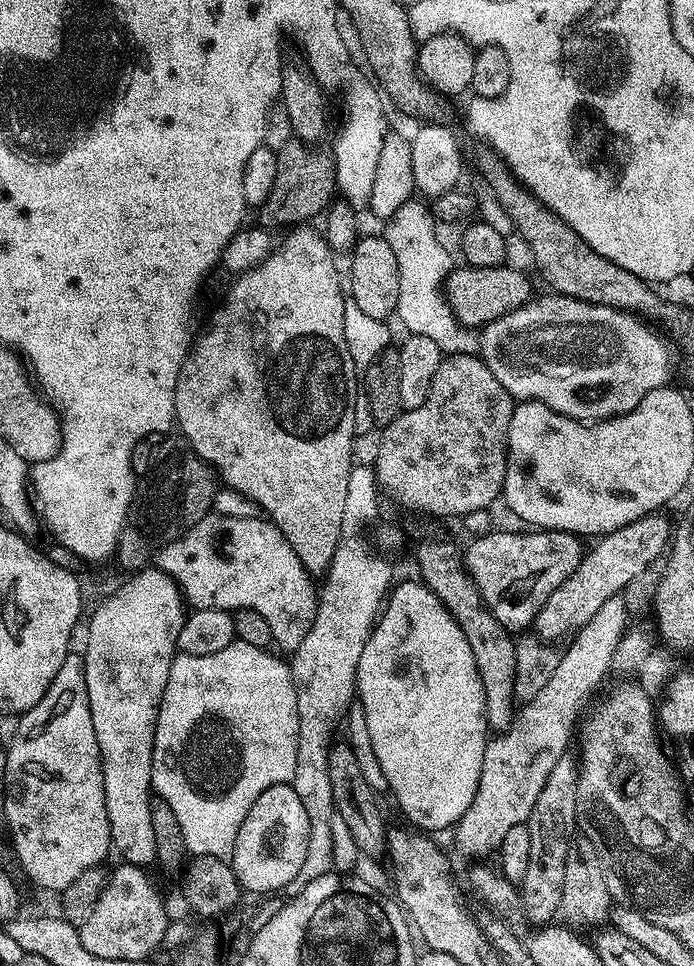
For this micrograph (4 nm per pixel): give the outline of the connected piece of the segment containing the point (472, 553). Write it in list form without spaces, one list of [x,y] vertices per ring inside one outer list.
[[[524,530],[528,532],[488,532],[466,548],[465,563],[488,609],[509,630],[533,623],[546,598],[578,570],[586,544],[572,532]]]

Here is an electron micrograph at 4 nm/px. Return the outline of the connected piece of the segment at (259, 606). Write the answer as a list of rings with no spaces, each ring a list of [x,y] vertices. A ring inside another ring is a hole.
[[[209,514],[184,535],[160,549],[154,560],[160,571],[165,572],[180,587],[181,596],[193,609],[246,609],[262,614],[263,620],[270,626],[272,644],[280,647],[281,653],[296,652],[298,646],[302,646],[302,638],[310,634],[310,626],[316,617],[317,585],[312,585],[313,577],[302,566],[298,554],[294,554],[290,542],[268,518],[234,518]]]

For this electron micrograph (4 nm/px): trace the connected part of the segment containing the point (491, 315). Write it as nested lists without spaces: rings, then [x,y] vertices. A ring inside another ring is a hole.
[[[501,266],[497,268],[453,267],[448,275],[446,294],[452,303],[461,324],[473,330],[483,329],[484,325],[510,314],[533,299],[532,284],[524,272],[516,268]]]

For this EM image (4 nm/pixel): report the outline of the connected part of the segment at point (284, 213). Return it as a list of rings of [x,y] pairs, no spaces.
[[[293,138],[276,152],[276,177],[274,187],[270,189],[270,198],[259,205],[259,227],[265,230],[277,230],[290,226],[304,226],[316,215],[323,213],[332,204],[337,191],[336,174],[329,157],[315,156],[309,145]]]

